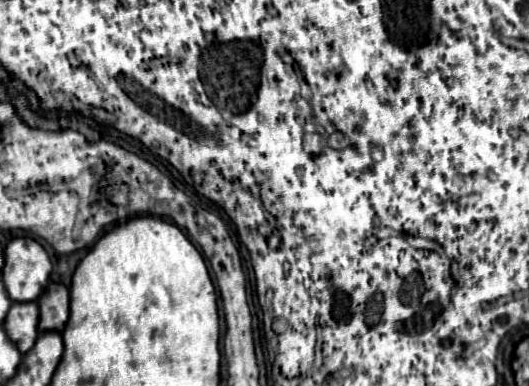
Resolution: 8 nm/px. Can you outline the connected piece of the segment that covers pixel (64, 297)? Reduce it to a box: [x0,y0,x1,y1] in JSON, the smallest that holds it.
[39,283,69,331]

